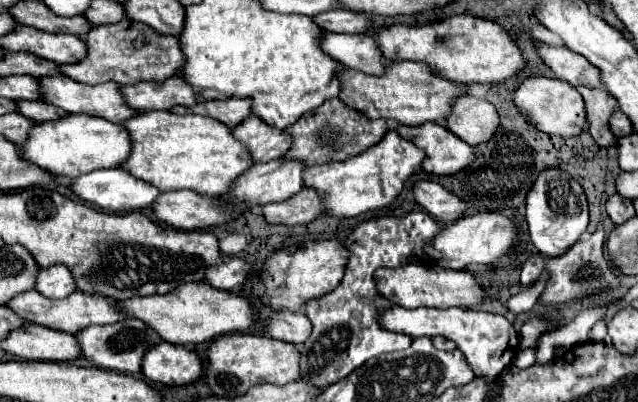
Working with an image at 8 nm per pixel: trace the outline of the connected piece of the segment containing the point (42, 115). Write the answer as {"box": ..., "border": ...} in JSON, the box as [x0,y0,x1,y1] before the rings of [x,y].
{"box":[17,100,67,122],"border":[[[19,100],[17,112],[33,122],[47,122],[47,120],[55,120],[55,118],[61,118],[67,114],[61,108],[55,108],[41,100]]]}

